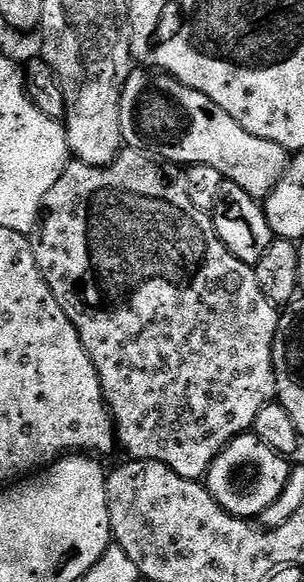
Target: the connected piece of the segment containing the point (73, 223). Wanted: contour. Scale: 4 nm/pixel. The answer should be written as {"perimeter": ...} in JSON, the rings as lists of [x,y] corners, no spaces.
{"perimeter":[[[126,147],[107,166],[96,168],[73,160],[63,170],[59,182],[47,190],[47,198],[41,203],[41,219],[32,241],[35,262],[63,314],[75,326],[82,346],[87,350],[97,371],[105,404],[113,418],[115,440],[125,447],[125,456],[135,460],[154,460],[167,466],[188,480],[200,481],[222,450],[236,436],[244,436],[259,418],[263,406],[274,403],[277,387],[273,369],[273,343],[277,329],[278,309],[259,290],[257,279],[250,265],[239,262],[223,246],[215,234],[212,223],[202,218],[189,201],[189,195],[180,183],[165,177],[166,169],[154,157]]]}

